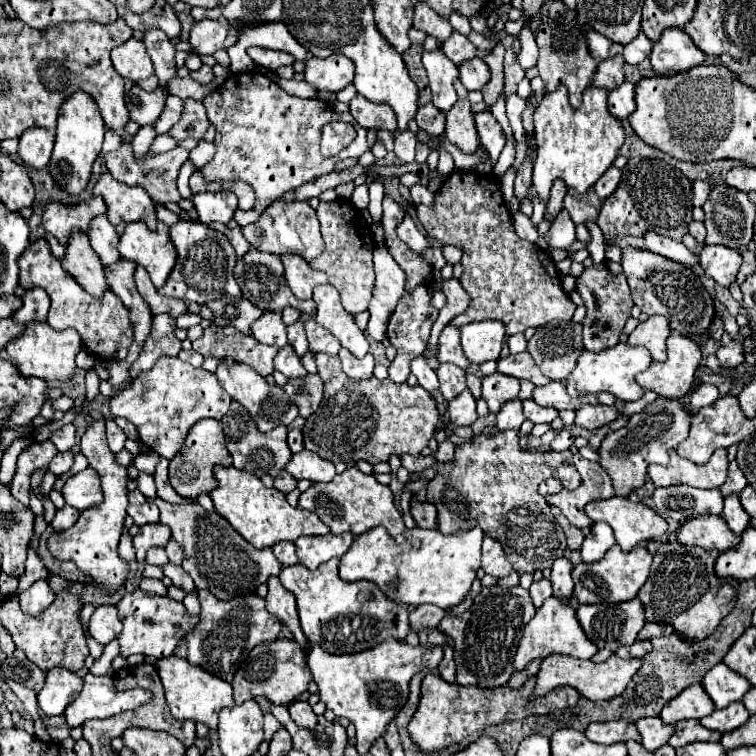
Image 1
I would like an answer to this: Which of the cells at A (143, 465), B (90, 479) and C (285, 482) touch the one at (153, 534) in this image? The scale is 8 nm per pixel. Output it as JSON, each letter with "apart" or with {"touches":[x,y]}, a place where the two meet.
{"A":"apart","B":"apart","C":"apart"}

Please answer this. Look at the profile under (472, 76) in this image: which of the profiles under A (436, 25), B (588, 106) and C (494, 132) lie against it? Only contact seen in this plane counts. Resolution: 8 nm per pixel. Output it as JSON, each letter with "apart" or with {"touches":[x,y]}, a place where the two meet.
{"A":"apart","B":"apart","C":"apart"}

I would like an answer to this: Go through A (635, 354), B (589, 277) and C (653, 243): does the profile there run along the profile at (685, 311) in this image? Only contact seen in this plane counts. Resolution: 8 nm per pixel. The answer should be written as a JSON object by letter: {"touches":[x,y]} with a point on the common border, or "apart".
{"A":"apart","B":{"touches":[627,283]},"C":{"touches":[670,259]}}

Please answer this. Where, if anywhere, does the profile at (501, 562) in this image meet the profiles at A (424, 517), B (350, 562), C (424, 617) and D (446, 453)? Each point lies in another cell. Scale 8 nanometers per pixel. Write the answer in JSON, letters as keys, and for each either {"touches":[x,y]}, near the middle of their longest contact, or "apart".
{"A":"apart","B":{"touches":[480,550]},"C":"apart","D":"apart"}

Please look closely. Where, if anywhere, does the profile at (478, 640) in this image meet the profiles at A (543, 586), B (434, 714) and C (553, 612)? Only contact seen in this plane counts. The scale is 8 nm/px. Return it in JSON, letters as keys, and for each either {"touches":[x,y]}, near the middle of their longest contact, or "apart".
{"A":{"touches":[531,598]},"B":{"touches":[479,685]},"C":{"touches":[520,637]}}

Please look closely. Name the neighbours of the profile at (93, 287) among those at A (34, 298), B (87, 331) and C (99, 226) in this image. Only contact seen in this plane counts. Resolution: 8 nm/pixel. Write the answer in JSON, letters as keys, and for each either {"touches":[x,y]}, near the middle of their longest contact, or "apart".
{"A":"apart","B":{"touches":[80,283]},"C":{"touches":[93,249]}}

